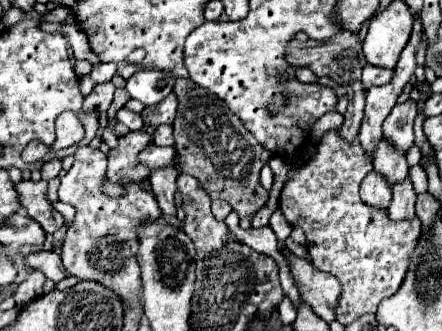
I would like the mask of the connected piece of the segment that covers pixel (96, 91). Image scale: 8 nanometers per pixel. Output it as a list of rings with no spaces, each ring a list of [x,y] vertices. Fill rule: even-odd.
[[[108,81],[108,83],[98,83],[98,85],[94,85],[92,93],[84,99],[84,105],[82,105],[84,113],[90,113],[90,111],[94,111],[94,113],[98,113],[98,115],[106,113],[108,107],[112,105],[114,89],[116,89],[116,87],[114,87],[110,81]]]

